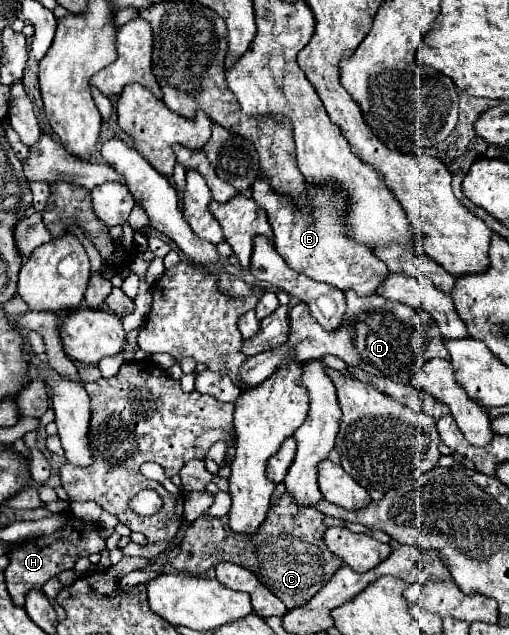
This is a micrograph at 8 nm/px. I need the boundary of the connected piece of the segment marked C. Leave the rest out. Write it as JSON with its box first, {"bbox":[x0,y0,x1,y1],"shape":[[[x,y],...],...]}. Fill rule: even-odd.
{"bbox":[172,494,342,608],"shape":[[[284,494],[278,504],[268,510],[264,524],[252,536],[232,532],[228,516],[210,518],[204,514],[188,526],[180,544],[180,554],[172,560],[172,566],[178,572],[204,574],[220,562],[232,562],[252,570],[258,580],[286,604],[286,608],[296,608],[308,602],[342,566],[342,560],[328,554],[328,548],[322,542],[326,532],[322,520],[324,514],[314,508],[296,506],[288,494]]]}

